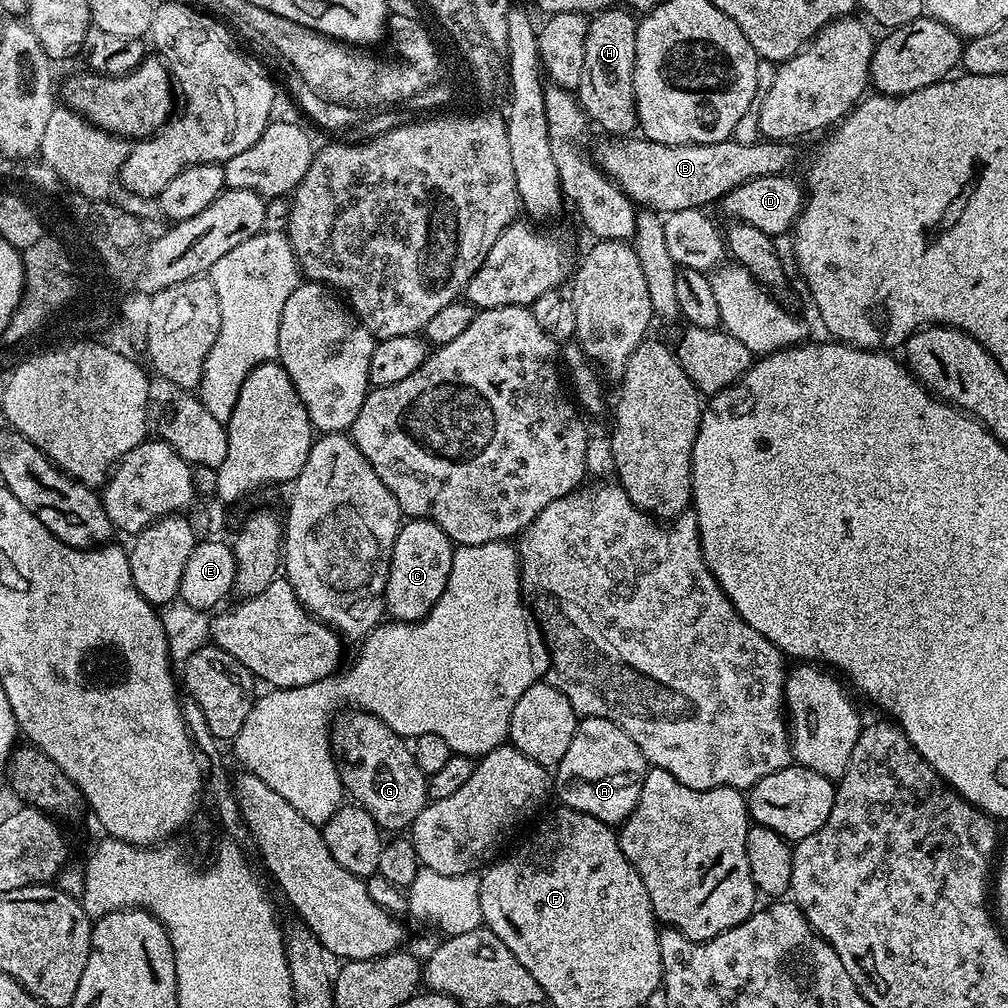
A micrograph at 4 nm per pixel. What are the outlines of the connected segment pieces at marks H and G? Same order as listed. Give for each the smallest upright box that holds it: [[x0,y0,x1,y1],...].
[[574,6,638,136],[330,710,429,834]]

